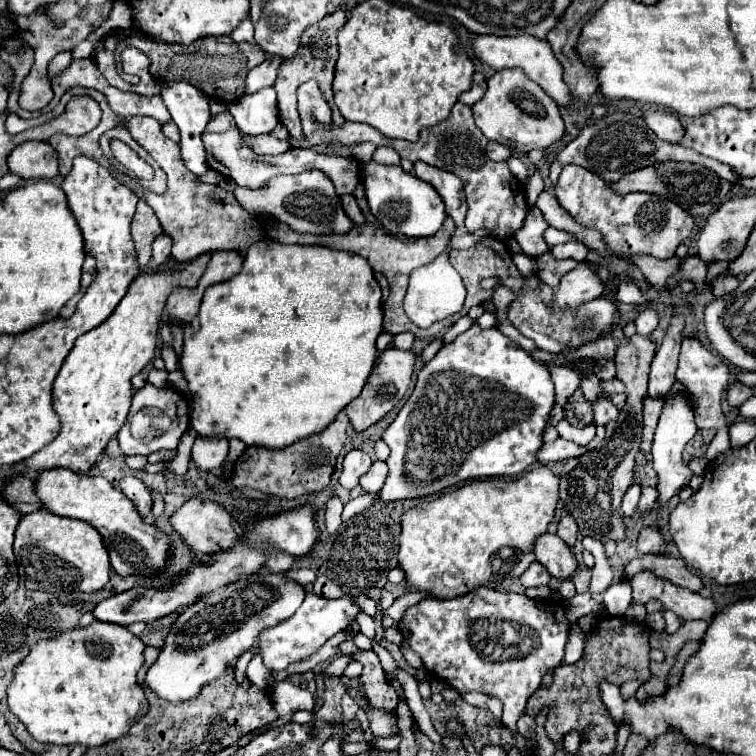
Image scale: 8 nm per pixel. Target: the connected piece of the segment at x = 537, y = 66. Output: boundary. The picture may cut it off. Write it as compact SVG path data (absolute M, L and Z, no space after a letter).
M477 35L473 39L473 49L477 53L477 57L487 63L489 67L493 67L495 71L501 69L513 69L513 67L521 67L531 81L535 81L543 91L549 93L549 97L553 97L557 101L559 107L565 109L573 109L575 101L571 97L571 91L567 89L565 81L563 81L563 69L559 65L559 61L555 59L549 43L545 39L533 37L533 35L517 35L517 37L495 37L495 35Z

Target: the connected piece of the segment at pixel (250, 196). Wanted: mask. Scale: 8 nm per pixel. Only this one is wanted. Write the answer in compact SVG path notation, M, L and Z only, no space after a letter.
M305 171L299 175L277 175L267 181L263 189L243 189L235 187L233 191L239 205L251 215L269 213L271 217L279 219L287 227L297 233L313 233L313 235L329 235L329 233L347 233L351 229L351 219L347 219L345 211L339 205L339 197L335 187L327 179L325 173L319 171Z

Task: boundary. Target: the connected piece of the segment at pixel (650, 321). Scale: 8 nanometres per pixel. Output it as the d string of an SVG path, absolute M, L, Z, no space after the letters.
M651 307L641 311L637 315L637 319L635 319L635 325L637 325L637 333L639 335L643 335L643 337L651 335L655 331L655 327L657 327L657 311L651 309Z

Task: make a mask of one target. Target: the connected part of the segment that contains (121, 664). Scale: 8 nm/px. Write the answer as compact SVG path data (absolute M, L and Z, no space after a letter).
M93 621L89 627L77 627L59 635L53 641L39 641L27 655L27 661L15 669L15 681L11 683L9 709L17 715L33 739L55 745L107 745L131 729L131 725L149 711L149 703L143 687L137 683L137 671L143 665L145 643L119 625L103 625Z

